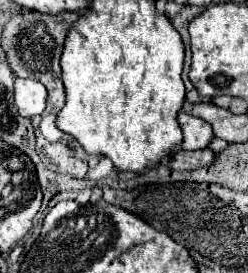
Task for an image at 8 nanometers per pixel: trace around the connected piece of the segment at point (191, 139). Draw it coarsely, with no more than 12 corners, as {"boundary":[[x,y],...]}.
{"boundary":[[179,111],[183,141],[179,149],[205,149],[213,139],[211,127]]}

